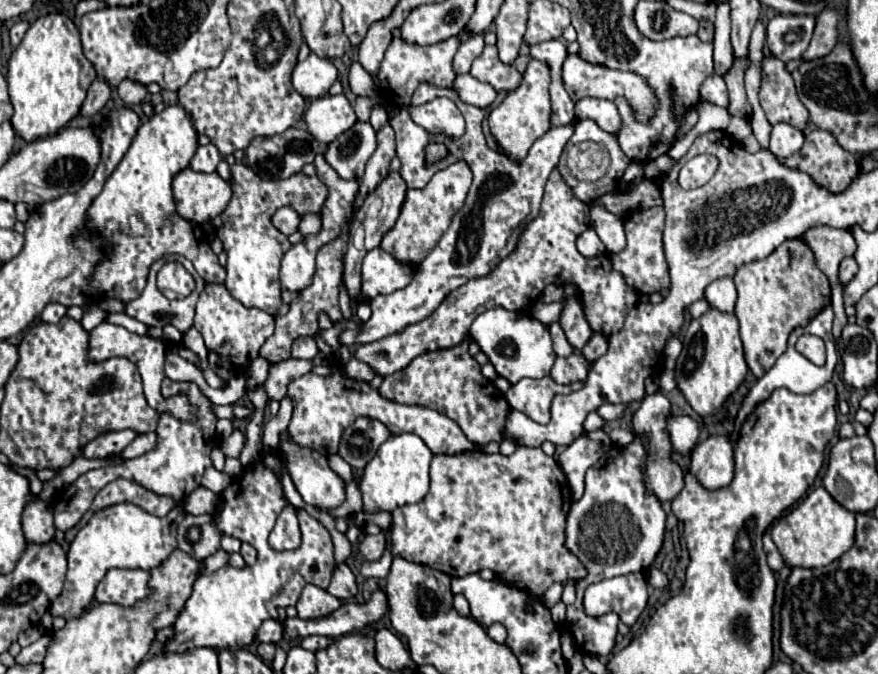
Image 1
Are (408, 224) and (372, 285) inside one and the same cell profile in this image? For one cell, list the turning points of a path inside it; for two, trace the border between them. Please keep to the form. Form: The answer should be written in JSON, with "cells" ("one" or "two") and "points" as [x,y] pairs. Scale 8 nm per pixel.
{"cells":"two","points":[[380,248],[383,248],[384,250],[387,250],[389,253],[394,254],[395,257],[398,257],[399,261],[411,262],[414,266],[416,266]]}

